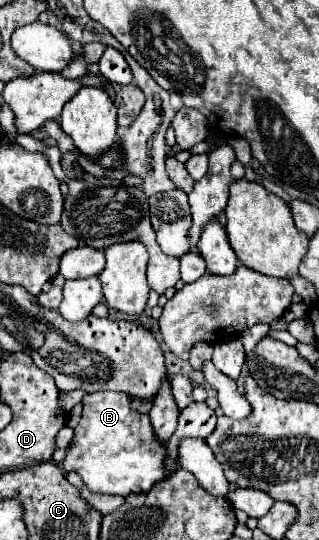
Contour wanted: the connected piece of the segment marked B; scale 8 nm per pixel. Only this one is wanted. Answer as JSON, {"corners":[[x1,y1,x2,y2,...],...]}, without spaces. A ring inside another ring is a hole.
{"corners":[[123,392,83,396,83,414,61,466,65,472,77,472,91,490,119,496,149,492,157,482,171,476,167,470,167,444,155,436,147,414,131,410,129,396]]}

